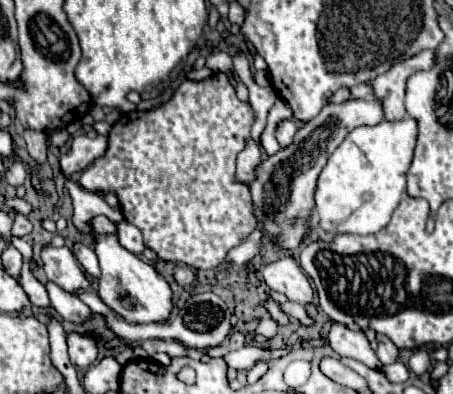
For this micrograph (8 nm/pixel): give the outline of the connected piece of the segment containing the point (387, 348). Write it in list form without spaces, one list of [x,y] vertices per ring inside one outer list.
[[[382,333],[376,335],[376,341],[378,341],[378,349],[376,349],[376,353],[378,353],[380,361],[382,361],[384,365],[394,363],[394,361],[398,359],[398,349],[396,349],[396,345],[394,345],[388,337],[384,337]]]

